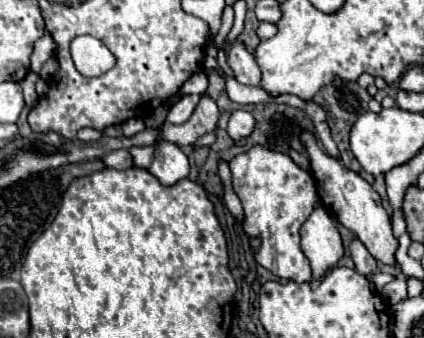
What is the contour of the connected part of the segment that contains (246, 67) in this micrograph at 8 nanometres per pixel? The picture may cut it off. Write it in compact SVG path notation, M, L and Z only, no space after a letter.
M232 43L228 47L228 65L234 71L236 81L240 81L242 85L260 87L262 71L258 69L258 63L256 63L254 55L248 53L242 43Z

